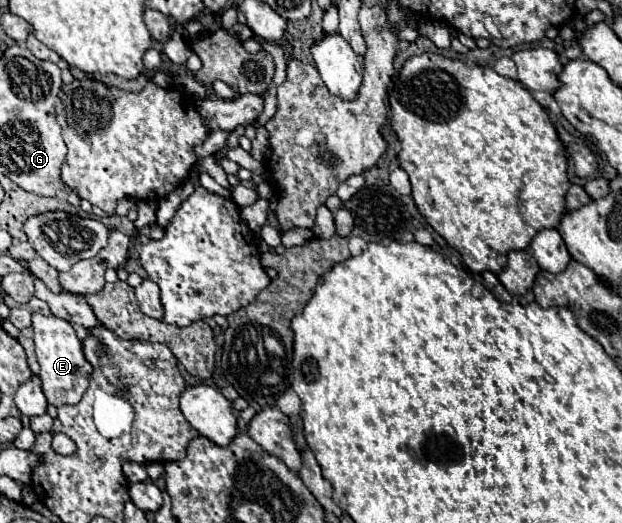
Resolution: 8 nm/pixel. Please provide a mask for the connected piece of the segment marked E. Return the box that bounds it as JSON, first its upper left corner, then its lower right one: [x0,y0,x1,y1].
[33,314,91,408]

